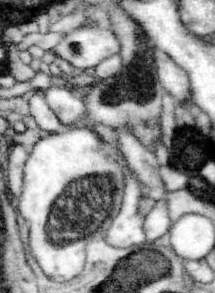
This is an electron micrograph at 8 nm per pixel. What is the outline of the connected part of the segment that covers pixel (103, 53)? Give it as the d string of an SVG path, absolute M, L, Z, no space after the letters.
M79 27L65 35L55 47L57 55L67 59L77 69L93 69L99 61L119 53L119 41L107 27Z

